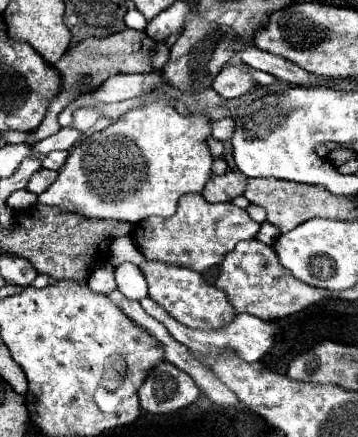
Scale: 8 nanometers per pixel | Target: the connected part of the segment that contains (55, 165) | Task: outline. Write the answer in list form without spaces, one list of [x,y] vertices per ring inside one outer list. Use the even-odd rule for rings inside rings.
[[[51,152],[47,154],[47,158],[43,160],[43,168],[49,168],[49,170],[61,170],[61,166],[65,164],[69,152]]]

